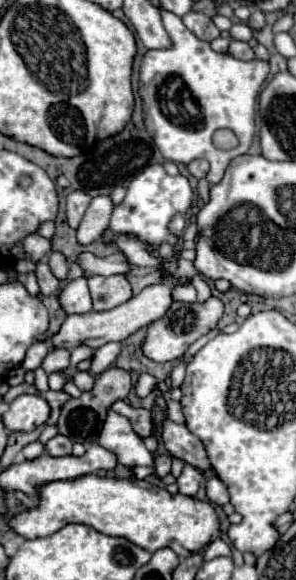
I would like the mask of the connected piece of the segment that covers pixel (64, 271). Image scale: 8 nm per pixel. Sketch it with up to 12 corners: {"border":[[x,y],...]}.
{"border":[[62,252],[50,254],[50,270],[58,280],[68,276]]}

